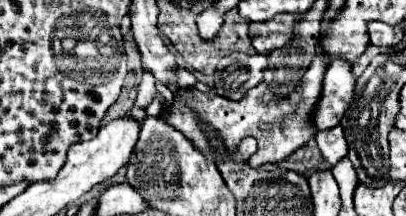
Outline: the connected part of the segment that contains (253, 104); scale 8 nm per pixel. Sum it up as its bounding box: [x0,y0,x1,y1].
[162,51,328,167]

